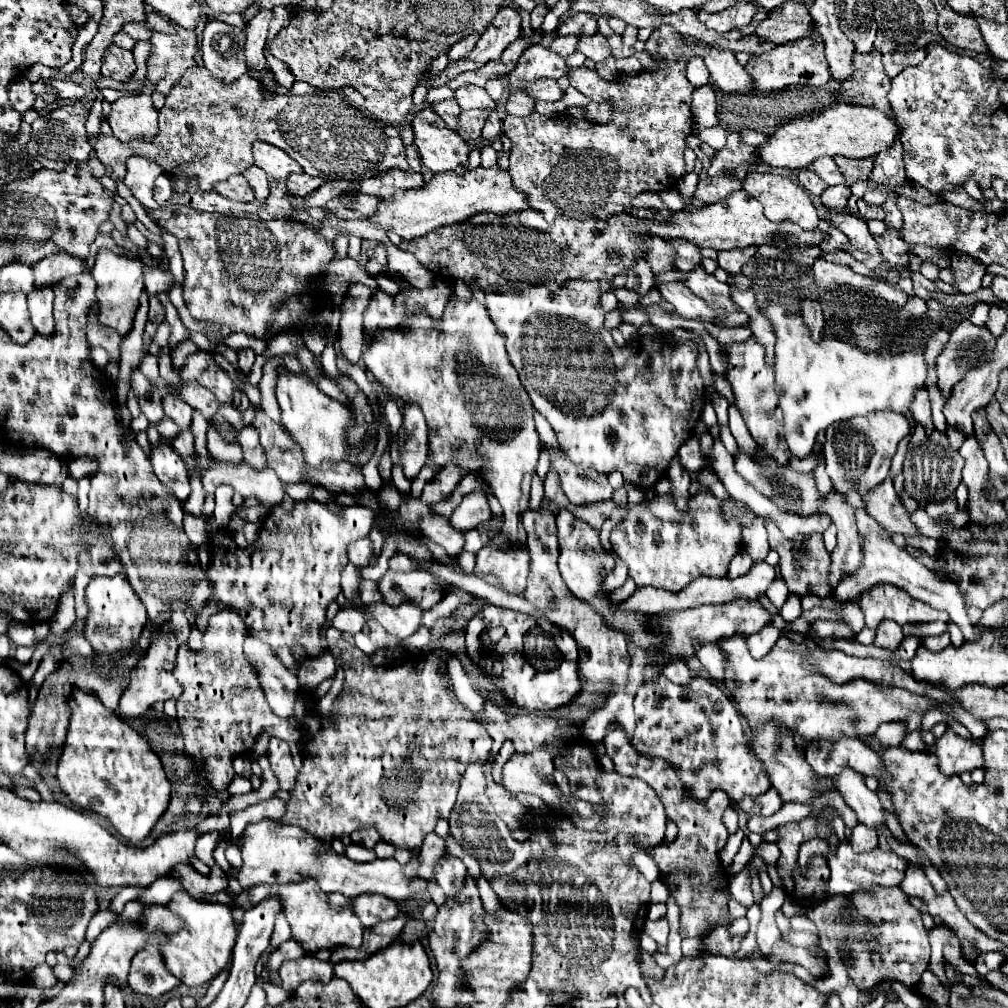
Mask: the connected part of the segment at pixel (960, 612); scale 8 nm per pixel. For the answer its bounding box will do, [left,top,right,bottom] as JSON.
[833,533,997,641]

